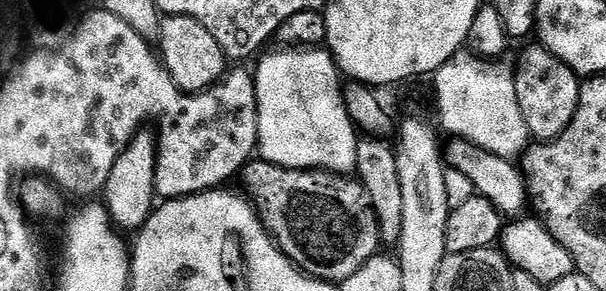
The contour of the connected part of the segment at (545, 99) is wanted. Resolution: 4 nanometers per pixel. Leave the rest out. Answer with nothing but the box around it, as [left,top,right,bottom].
[514,44,581,142]

